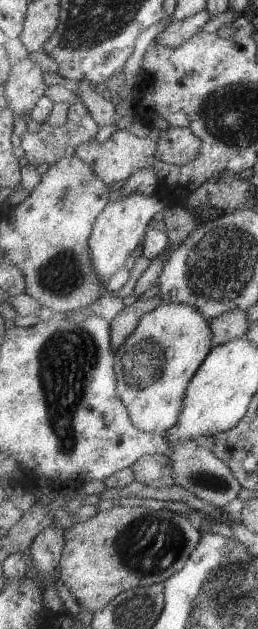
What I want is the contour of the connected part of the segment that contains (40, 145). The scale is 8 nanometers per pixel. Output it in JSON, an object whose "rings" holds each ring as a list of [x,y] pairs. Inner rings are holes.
{"rings":[[[77,100],[70,105],[67,121],[63,125],[56,127],[45,123],[40,126],[38,131],[25,131],[21,135],[20,146],[24,150],[25,158],[35,167],[41,166],[43,162],[54,164],[64,157],[75,155],[78,146],[84,142],[93,141],[99,130],[101,127],[93,118],[87,105],[83,101]]]}

